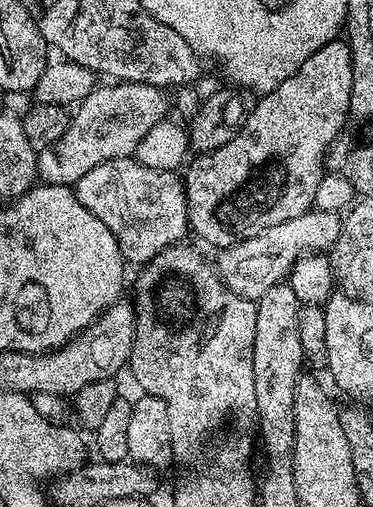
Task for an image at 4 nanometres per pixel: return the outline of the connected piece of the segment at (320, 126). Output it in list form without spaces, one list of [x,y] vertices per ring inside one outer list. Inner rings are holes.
[[[337,38],[326,42],[286,82],[282,82],[273,92],[265,92],[259,97],[260,100],[251,105],[248,117],[244,119],[244,124],[238,134],[226,146],[207,154],[200,154],[195,157],[196,161],[192,165],[187,165],[188,173],[183,173],[184,193],[188,195],[188,223],[193,233],[197,232],[208,244],[213,244],[216,250],[223,250],[242,242],[246,238],[254,238],[262,234],[262,230],[270,230],[270,226],[278,226],[278,222],[286,222],[290,218],[298,218],[303,212],[309,211],[315,205],[315,195],[318,194],[319,184],[326,175],[325,156],[328,150],[345,131],[344,123],[349,123],[350,117],[350,96],[351,96],[351,54],[348,49],[348,41],[344,38]]]

